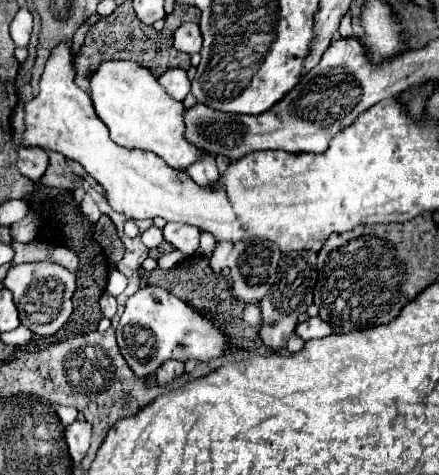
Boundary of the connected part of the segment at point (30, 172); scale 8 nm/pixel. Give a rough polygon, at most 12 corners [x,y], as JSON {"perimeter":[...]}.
{"perimeter":[[19,148],[17,168],[37,182],[49,164],[47,150]]}

